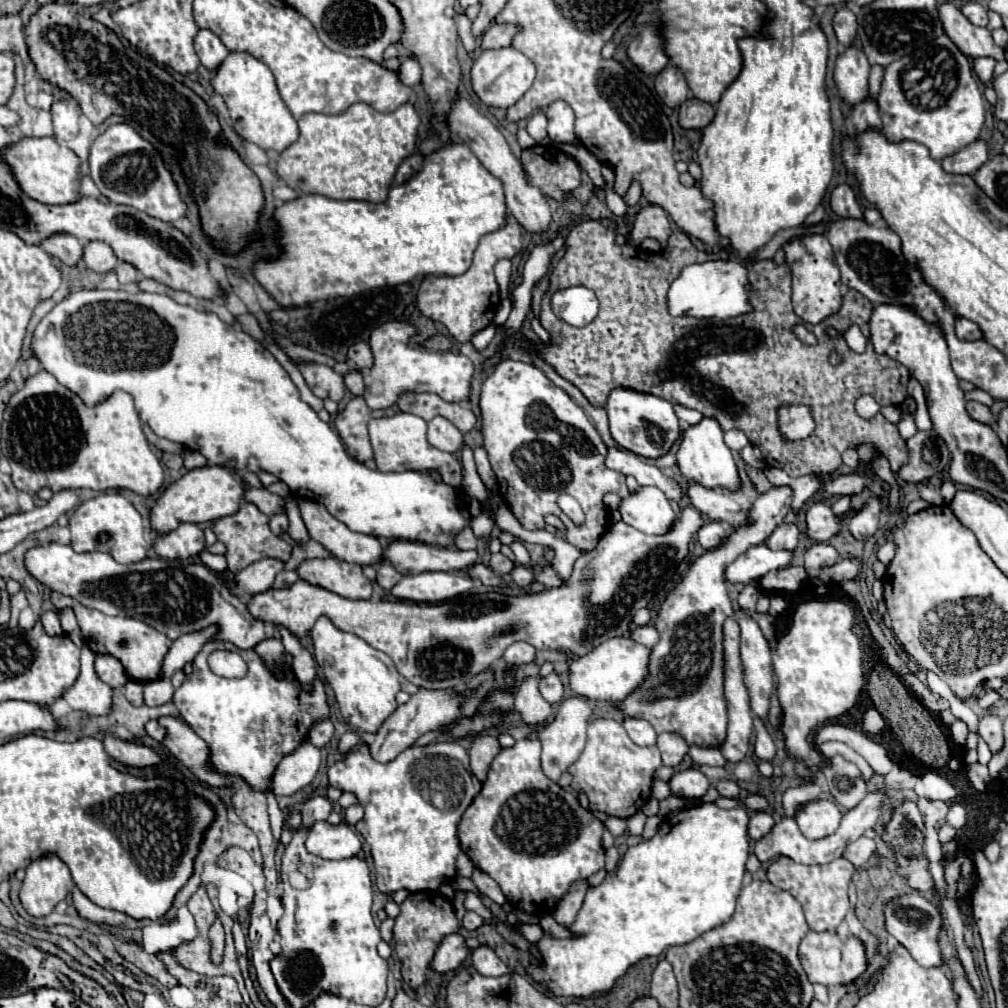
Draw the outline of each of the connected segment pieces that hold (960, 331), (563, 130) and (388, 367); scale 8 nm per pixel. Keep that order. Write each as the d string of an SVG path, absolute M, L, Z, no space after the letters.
M956 318L956 336L960 340L980 340L982 332L974 322L970 322L966 318Z
M556 100L546 108L548 118L548 136L556 142L578 142L574 136L574 110L562 102Z
M390 320L372 330L370 348L374 354L374 366L366 372L364 384L364 400L368 408L380 410L394 406L398 396L404 390L414 392L434 392L446 402L460 402L470 394L470 382L474 374L474 366L470 358L462 354L424 354L420 350L410 348L410 338L416 334L416 328L408 322Z

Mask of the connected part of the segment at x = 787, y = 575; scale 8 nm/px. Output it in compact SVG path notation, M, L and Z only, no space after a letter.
M788 566L782 570L772 570L762 578L762 588L776 592L796 592L806 580L806 570L802 566Z

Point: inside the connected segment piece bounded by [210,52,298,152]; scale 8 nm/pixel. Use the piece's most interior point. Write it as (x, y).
(247, 85)

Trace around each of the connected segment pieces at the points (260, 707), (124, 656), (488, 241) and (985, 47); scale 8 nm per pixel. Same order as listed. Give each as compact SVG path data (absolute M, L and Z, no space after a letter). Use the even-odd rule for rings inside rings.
M210 642L206 644L192 662L192 674L184 680L184 684L174 692L174 704L180 712L180 718L208 744L210 750L210 766L218 774L240 776L252 790L266 792L272 788L274 770L280 760L288 754L294 754L302 742L308 740L308 732L316 722L330 718L330 706L324 692L324 680L320 676L314 678L312 688L306 688L296 676L292 666L292 654L284 654L280 668L270 668L254 650L240 650L230 642ZM214 650L230 650L244 658L248 664L248 674L244 678L222 678L216 676L208 668L208 656Z
M52 594L50 600L52 600L56 610L72 608L76 618L78 618L82 638L86 640L84 644L90 646L90 650L94 650L96 654L116 656L122 662L128 678L138 680L138 682L148 682L148 680L156 680L160 676L162 658L164 658L164 654L168 652L168 648L172 644L172 640L166 638L166 634L162 634L162 632L154 630L152 626L146 626L144 622L134 620L134 618L108 616L108 614L102 614L100 610L90 610L90 608L78 606L78 602L74 602L72 598L66 598L62 594Z
M508 214L506 222L500 230L490 232L480 238L480 244L474 252L472 266L462 276L436 276L436 278L424 278L416 296L418 308L424 316L442 322L450 336L456 342L470 342L476 332L484 330L488 324L492 324L496 312L498 312L498 284L494 278L494 264L500 258L512 258L522 248L522 232L520 232L518 220Z
M944 2L938 8L940 22L948 38L970 58L992 56L996 60L1004 58L1004 50L994 46L990 30L974 26L952 2Z

